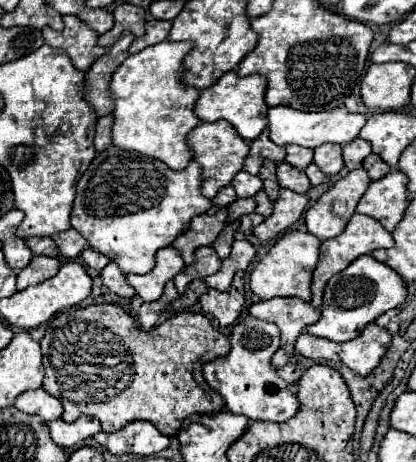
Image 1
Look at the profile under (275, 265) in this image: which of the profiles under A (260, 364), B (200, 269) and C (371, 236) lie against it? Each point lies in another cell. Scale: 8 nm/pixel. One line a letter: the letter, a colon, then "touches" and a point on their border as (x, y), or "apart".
A: apart
B: apart
C: touches (313, 271)

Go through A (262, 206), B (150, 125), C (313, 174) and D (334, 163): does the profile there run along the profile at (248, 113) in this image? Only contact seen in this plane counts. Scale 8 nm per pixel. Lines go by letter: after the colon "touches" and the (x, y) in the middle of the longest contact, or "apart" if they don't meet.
A: apart
B: touches (193, 108)
C: apart
D: apart

